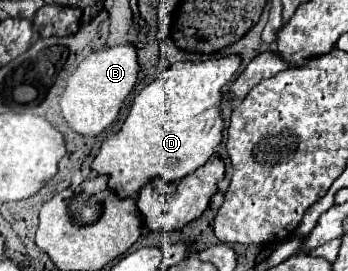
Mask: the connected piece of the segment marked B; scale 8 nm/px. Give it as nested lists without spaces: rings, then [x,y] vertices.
[[[118,45],[118,47],[108,47],[104,51],[96,51],[88,55],[78,69],[70,75],[66,91],[60,101],[60,109],[68,125],[86,137],[100,135],[108,125],[114,123],[114,119],[120,113],[122,103],[134,89],[138,81],[138,55],[136,47],[132,45]]]

